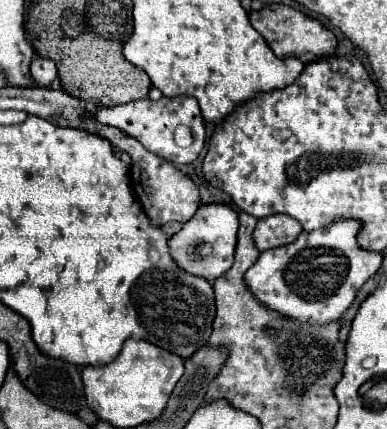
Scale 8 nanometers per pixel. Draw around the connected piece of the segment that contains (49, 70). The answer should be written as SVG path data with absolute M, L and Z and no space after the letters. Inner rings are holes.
M36 56L32 60L30 70L32 70L32 76L34 76L38 86L46 86L48 88L52 84L52 80L56 78L56 64L52 60L48 60L48 58Z

